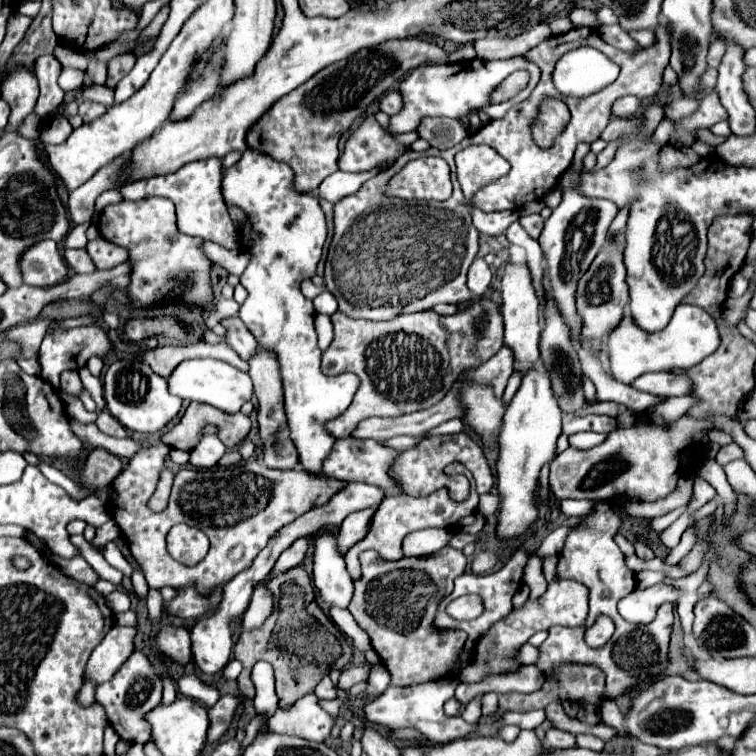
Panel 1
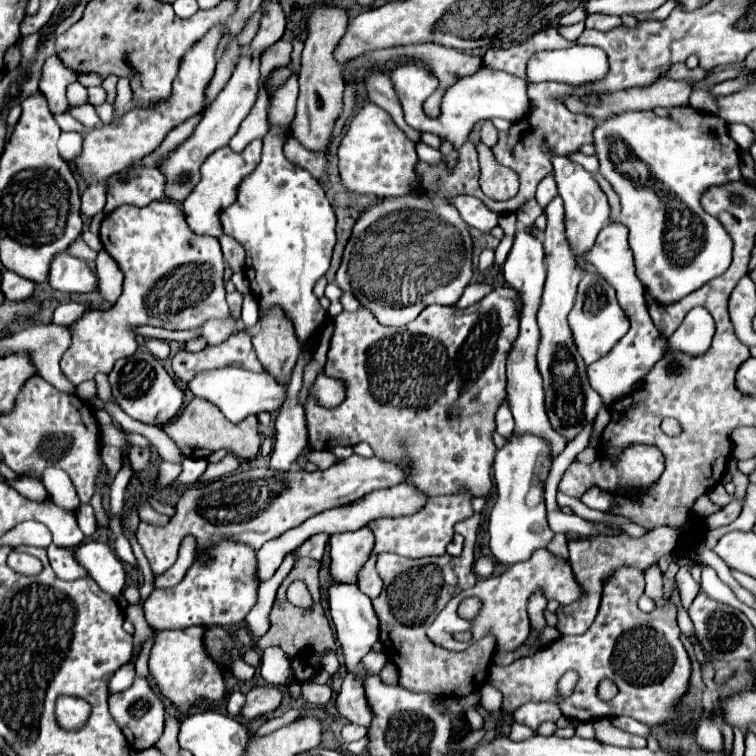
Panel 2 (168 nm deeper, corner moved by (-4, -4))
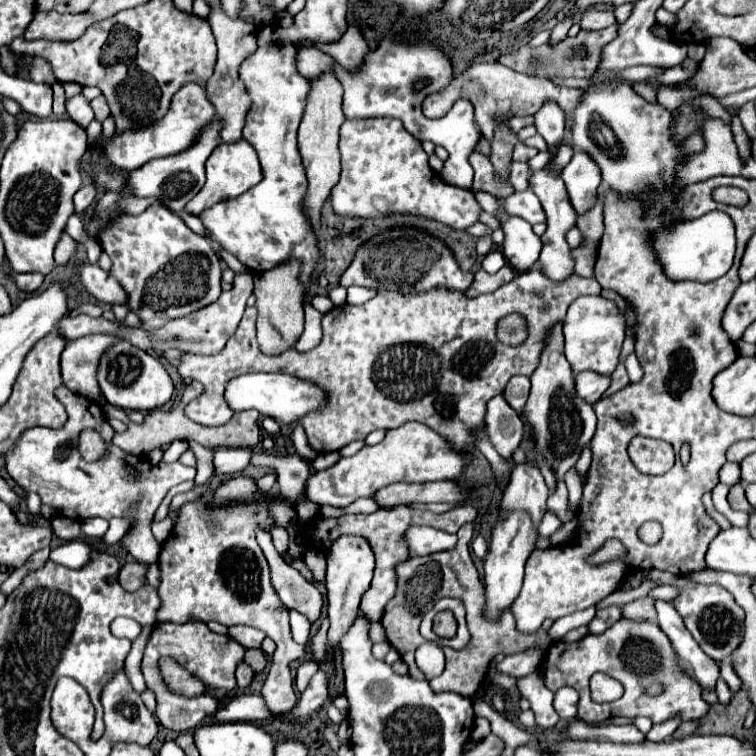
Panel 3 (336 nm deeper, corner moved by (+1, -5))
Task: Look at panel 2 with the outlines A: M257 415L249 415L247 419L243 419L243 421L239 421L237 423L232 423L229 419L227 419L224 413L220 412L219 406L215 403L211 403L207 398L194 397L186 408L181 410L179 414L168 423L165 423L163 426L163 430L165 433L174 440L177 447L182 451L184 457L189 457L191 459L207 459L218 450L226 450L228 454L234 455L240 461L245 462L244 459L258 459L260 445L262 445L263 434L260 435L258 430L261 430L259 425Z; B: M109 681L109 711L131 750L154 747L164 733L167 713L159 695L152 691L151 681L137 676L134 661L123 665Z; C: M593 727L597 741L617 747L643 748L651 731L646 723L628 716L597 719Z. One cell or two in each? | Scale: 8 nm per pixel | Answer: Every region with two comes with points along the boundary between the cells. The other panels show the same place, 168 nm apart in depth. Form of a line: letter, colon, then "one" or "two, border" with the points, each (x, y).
A: one
B: two, border (136, 675), (131, 684), (125, 689), (109, 694)
C: two, border (611, 720), (614, 725), (645, 739)

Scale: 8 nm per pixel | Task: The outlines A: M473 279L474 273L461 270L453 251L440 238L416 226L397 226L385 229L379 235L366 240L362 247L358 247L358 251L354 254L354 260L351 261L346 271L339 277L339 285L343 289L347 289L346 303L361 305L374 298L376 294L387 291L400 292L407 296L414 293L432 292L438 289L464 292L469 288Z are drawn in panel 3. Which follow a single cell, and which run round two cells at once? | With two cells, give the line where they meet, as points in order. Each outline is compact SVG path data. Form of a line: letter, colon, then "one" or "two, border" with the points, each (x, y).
A: two, border (347, 289), (351, 285), (358, 285), (374, 289), (378, 292)

